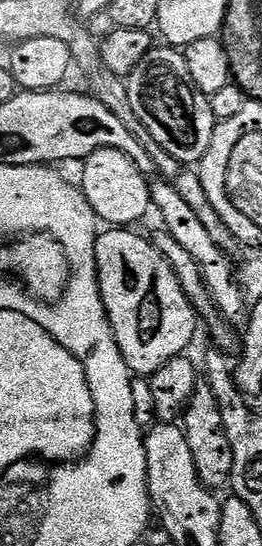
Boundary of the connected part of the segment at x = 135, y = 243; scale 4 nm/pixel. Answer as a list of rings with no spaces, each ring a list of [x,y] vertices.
[[[107,228],[104,231],[104,234],[102,231],[96,237],[95,255],[107,319],[117,340],[119,356],[125,360],[132,375],[150,376],[157,372],[157,368],[161,368],[161,364],[169,364],[169,360],[188,353],[187,349],[195,338],[197,315],[181,288],[177,272],[173,272],[169,260],[155,247],[150,237],[142,238],[141,235],[134,234],[136,231],[131,228]]]

